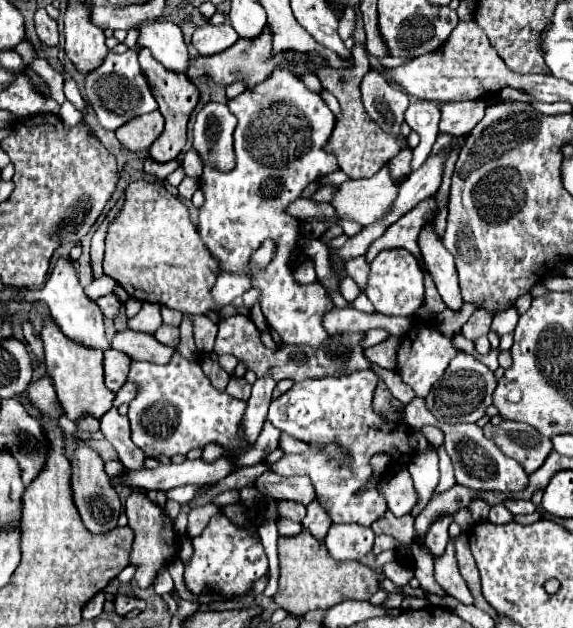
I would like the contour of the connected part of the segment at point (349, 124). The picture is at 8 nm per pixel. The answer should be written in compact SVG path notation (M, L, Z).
M363 44L353 46L353 58L355 58L355 68L351 68L351 70L327 70L327 68L315 66L309 60L309 56L303 52L295 52L295 56L293 56L295 62L309 64L311 70L317 74L317 78L321 80L323 88L327 88L339 100L341 112L337 116L333 134L331 134L325 150L329 150L331 154L337 156L339 170L343 170L349 178L369 178L369 176L377 174L377 170L381 170L381 166L387 164L401 150L401 144L393 136L385 134L365 112L361 92L359 92L359 82L361 82L363 74L367 72L369 56L367 56Z

